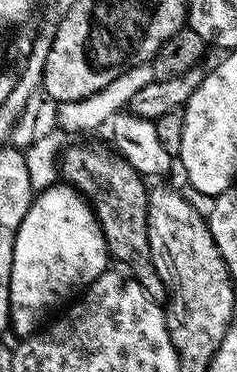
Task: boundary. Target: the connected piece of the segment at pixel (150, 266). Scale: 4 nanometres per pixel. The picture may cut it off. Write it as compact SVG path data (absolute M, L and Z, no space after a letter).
M70 144L60 155L59 173L93 206L93 213L101 225L110 258L114 262L129 261L130 267L133 268L130 269L132 276L137 278L138 283L147 291L147 295L151 295L159 302L164 302L167 290L161 278L158 262L151 259L151 243L147 239L147 207L149 206L150 186L147 184L146 178L137 173L135 167L131 167L131 163L122 159L120 153L109 147L100 149L97 145L72 146Z

